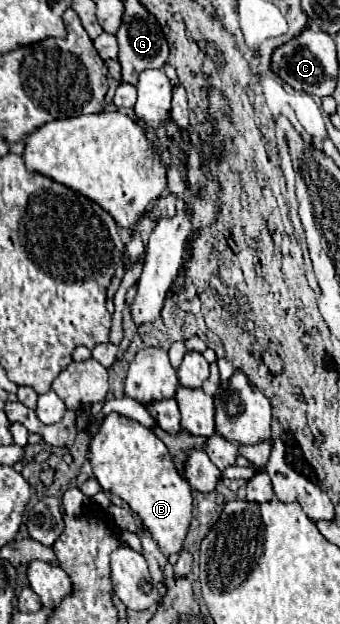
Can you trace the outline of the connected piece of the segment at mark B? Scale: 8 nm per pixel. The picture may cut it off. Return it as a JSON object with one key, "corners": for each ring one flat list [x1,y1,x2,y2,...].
{"corners":[[109,413,91,439,89,453,93,475,99,485,121,497,135,513,139,513,143,525,153,533,163,555,179,553,191,523,193,497,189,483,177,473,165,443,139,421,127,419,119,413]]}

